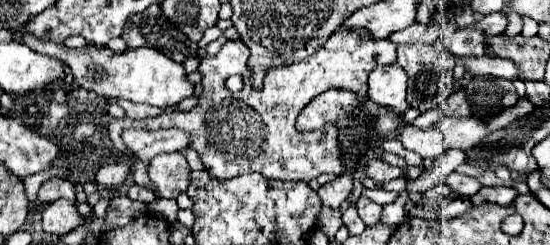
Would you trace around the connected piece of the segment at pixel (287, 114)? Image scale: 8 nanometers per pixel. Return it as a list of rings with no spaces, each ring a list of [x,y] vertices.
[[[340,26],[314,56],[288,66],[270,68],[264,78],[262,92],[256,92],[252,86],[244,86],[240,92],[230,92],[224,80],[232,74],[240,74],[240,64],[244,66],[246,60],[248,48],[244,46],[244,42],[240,38],[228,40],[216,56],[200,58],[198,72],[202,74],[204,90],[192,110],[160,114],[144,120],[112,116],[108,120],[108,136],[112,144],[120,152],[126,150],[120,134],[128,126],[142,130],[178,128],[186,130],[186,134],[194,138],[194,142],[190,142],[190,148],[198,152],[204,170],[208,174],[214,174],[214,178],[222,178],[222,182],[246,172],[260,172],[266,178],[304,182],[318,178],[324,172],[340,174],[344,168],[336,146],[336,127],[326,124],[310,134],[300,134],[294,130],[294,120],[316,94],[322,94],[330,88],[350,88],[366,96],[368,74],[378,64],[394,64],[396,46],[390,40],[374,42],[374,38],[366,34],[366,30],[358,30],[358,34],[346,34],[346,30],[342,30]]]

